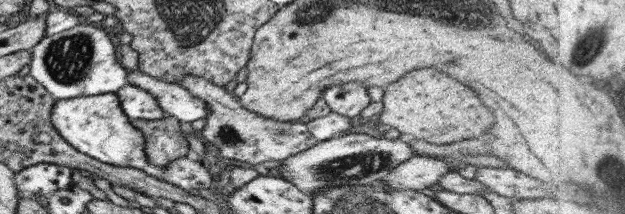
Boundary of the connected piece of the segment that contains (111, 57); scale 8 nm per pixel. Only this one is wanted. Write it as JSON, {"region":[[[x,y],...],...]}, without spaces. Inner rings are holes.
{"region":[[[78,24],[52,35],[44,35],[31,48],[30,75],[56,99],[115,93],[127,86],[127,69],[118,59],[110,37],[98,25]]]}

